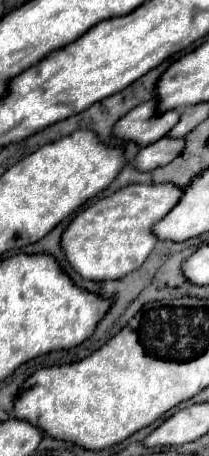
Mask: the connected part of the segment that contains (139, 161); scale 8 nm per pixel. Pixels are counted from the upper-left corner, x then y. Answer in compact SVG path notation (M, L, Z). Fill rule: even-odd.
M161 138L145 148L139 150L139 154L135 156L135 160L131 162L137 170L141 172L151 172L159 166L169 164L175 156L179 156L179 152L183 150L183 140L167 140Z

